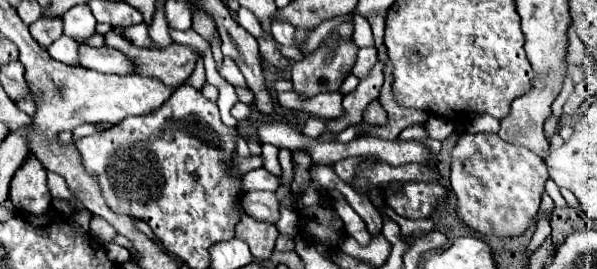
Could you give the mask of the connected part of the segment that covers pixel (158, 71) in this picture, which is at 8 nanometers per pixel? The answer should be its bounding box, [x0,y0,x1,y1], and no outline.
[105,32,199,90]

